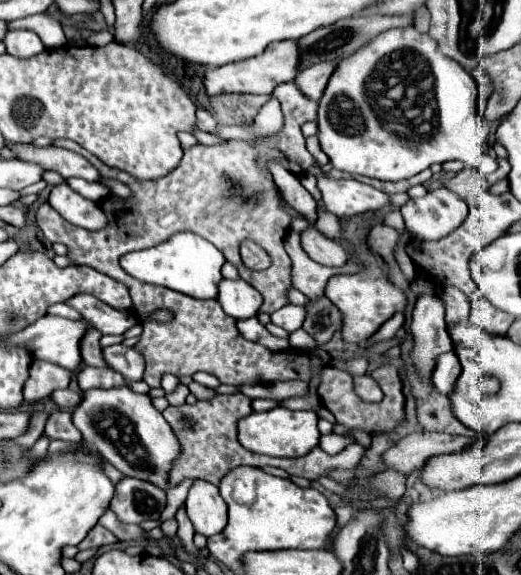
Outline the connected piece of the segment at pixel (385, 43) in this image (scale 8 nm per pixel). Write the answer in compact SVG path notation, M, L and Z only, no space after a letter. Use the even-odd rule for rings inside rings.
M415 27L389 29L379 33L379 37L371 39L363 49L357 49L351 57L345 57L337 63L327 89L319 101L319 143L325 155L331 159L331 165L339 171L353 175L367 175L381 181L401 181L409 179L433 163L445 161L463 161L467 165L477 167L483 173L493 171L491 159L485 151L489 139L489 125L477 113L477 85L471 73L467 73L459 63L443 57L435 45L435 39L427 33L419 33ZM379 79L433 79L429 91L429 103L423 107L421 117L403 119L391 129L385 127L385 121L373 111L371 101L363 99L363 81L379 81Z

